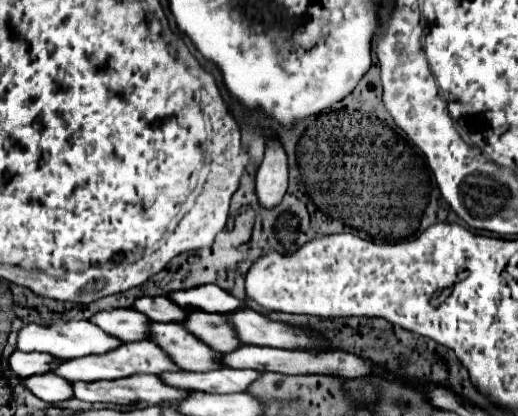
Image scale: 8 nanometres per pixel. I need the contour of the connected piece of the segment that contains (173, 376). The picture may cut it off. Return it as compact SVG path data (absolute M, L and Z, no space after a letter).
M224 369L224 371L208 371L208 373L168 373L162 375L164 383L172 383L180 389L190 391L204 391L204 393L242 393L246 391L256 379L260 379L258 371L238 371L238 369Z

